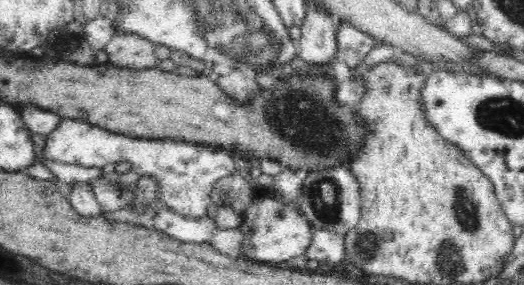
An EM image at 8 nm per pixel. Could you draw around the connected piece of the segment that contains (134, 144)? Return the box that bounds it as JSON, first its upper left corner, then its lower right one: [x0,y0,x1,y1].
[41,118,237,218]

